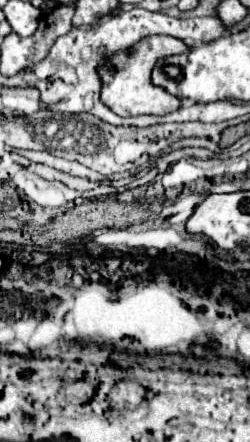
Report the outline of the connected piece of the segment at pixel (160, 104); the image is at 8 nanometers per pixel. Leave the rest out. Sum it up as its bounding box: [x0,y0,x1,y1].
[100,36,190,116]

